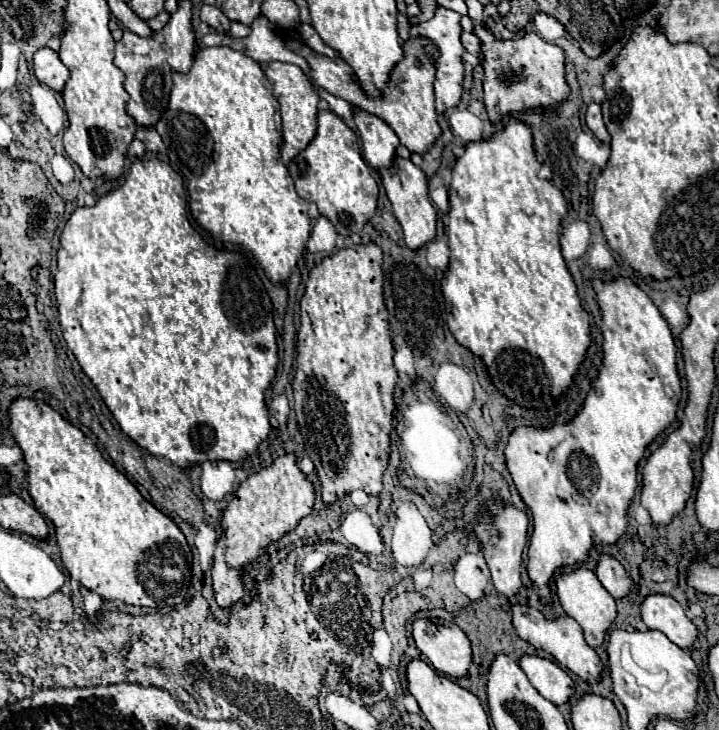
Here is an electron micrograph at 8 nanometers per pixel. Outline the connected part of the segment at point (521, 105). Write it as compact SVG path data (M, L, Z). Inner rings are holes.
M473 23L484 53L484 103L492 123L504 115L518 115L530 107L552 107L568 97L570 89L564 81L564 51L540 39L534 31L518 39L496 39L479 23Z

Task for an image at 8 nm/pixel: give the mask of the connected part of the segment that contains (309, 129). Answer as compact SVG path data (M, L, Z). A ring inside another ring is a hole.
M270 61L268 67L266 67L266 77L272 83L272 93L274 93L276 101L280 103L282 133L284 133L282 163L288 165L316 137L316 115L318 115L318 101L320 101L320 97L312 89L308 77L302 73L302 69L298 65L282 63L282 61Z

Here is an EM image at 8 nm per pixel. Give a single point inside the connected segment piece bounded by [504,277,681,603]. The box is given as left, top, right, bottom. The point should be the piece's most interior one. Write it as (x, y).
(578, 478)

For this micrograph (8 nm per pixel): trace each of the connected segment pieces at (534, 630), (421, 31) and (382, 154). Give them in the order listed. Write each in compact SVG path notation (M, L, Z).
M514 605L510 609L510 615L512 615L512 623L514 623L514 629L516 629L516 635L524 641L528 641L530 645L534 645L536 649L544 649L546 653L550 653L560 665L564 665L566 669L570 669L572 673L576 673L578 677L582 677L584 681L588 683L594 683L600 679L600 671L602 671L602 665L600 665L600 659L596 655L596 651L592 647L588 647L588 643L584 641L582 637L582 629L580 625L568 617L568 615L560 615L560 617L544 617L542 613L538 613L536 609L532 607L522 607L522 605Z
M438 7L432 19L422 21L422 23L418 23L418 25L412 29L412 35L422 35L422 37L428 37L428 39L436 41L438 51L440 51L440 57L438 57L438 61L436 61L436 81L434 81L436 111L438 111L438 113L448 113L452 107L458 105L458 101L460 101L460 97L462 97L462 79L464 79L462 53L464 53L464 47L462 47L462 43L460 43L460 33L462 33L462 27L460 27L460 13L456 13L456 11L452 11L452 9L444 9L444 7Z
M352 105L352 111L354 111L354 123L356 123L360 137L362 137L364 159L374 169L390 165L396 155L396 147L400 143L396 133L374 113L368 113L368 111L354 107L354 105Z

